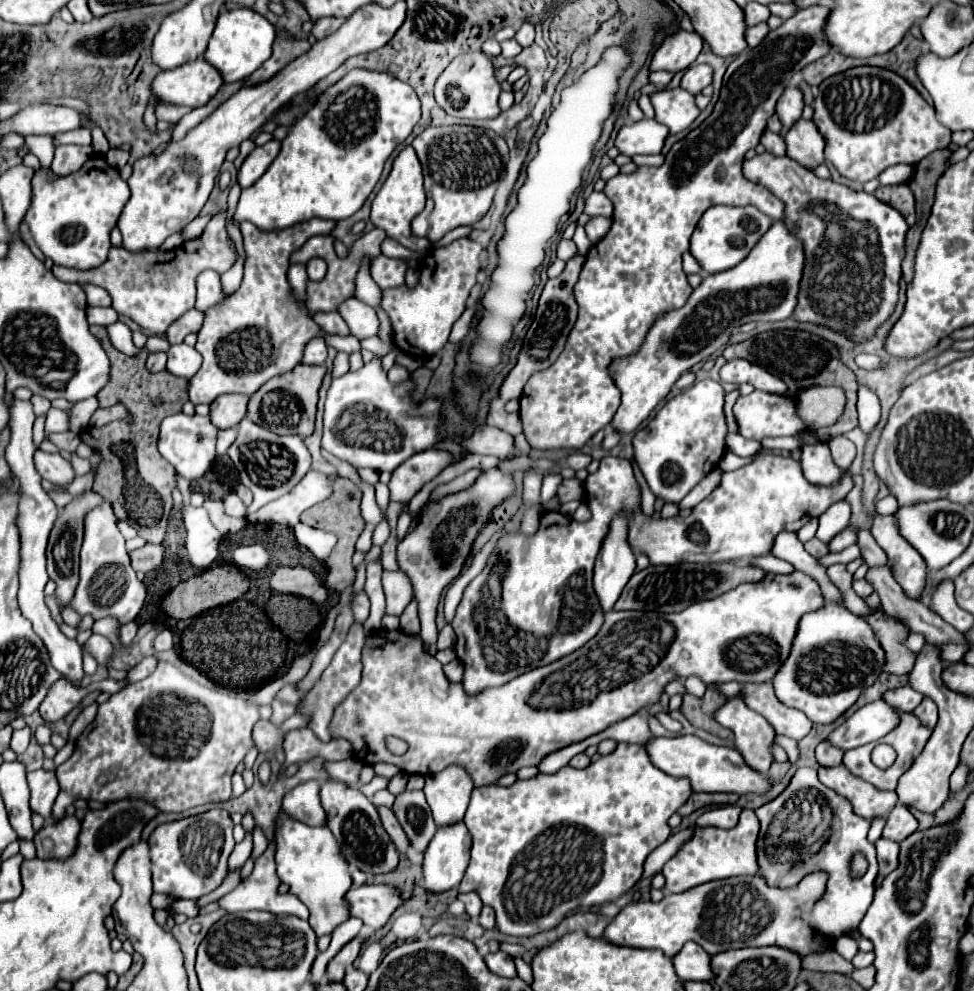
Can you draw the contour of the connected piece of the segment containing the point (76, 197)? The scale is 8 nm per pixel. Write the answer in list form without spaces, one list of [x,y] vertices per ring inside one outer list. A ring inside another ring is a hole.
[[[95,155],[71,175],[55,175],[51,169],[39,169],[33,177],[33,197],[21,223],[25,223],[45,257],[55,265],[91,269],[107,259],[109,233],[129,201],[129,185],[103,155]]]

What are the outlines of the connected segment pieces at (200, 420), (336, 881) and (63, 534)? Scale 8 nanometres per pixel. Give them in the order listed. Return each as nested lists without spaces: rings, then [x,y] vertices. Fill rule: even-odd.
[[[185,413],[165,417],[161,423],[159,453],[175,467],[175,471],[181,477],[185,477],[189,481],[197,481],[211,469],[211,465],[217,459],[217,451],[215,451],[217,433],[219,433],[219,429],[213,427],[209,417],[199,417],[199,415],[189,417]]]
[[[281,813],[279,823],[277,823],[277,831],[275,831],[275,841],[277,841],[277,853],[275,853],[275,861],[277,861],[277,875],[283,883],[287,883],[291,887],[291,893],[295,893],[311,911],[311,927],[321,933],[321,935],[329,935],[339,923],[343,923],[349,913],[347,913],[347,905],[343,901],[343,895],[349,891],[351,887],[351,875],[347,871],[347,863],[345,859],[341,859],[339,855],[339,845],[333,837],[333,833],[329,831],[327,825],[323,827],[309,827],[305,823],[297,823],[293,819],[289,819],[287,815]]]
[[[95,491],[85,493],[79,499],[73,499],[57,517],[51,535],[49,535],[49,545],[47,545],[47,573],[49,577],[57,583],[55,589],[55,599],[61,607],[69,607],[73,599],[73,589],[77,589],[77,579],[79,579],[79,549],[83,541],[83,517],[87,511],[97,507],[101,503],[101,495]]]

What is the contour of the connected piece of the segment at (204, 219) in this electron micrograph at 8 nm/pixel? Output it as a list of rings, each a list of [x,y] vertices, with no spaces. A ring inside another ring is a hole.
[[[199,215],[197,219],[193,219],[193,221],[185,227],[185,239],[191,239],[191,237],[199,235],[199,233],[203,231],[203,227],[209,223],[209,219],[212,217],[213,215]]]

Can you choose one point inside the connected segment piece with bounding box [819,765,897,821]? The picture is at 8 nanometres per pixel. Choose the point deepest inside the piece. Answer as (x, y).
(867, 802)

